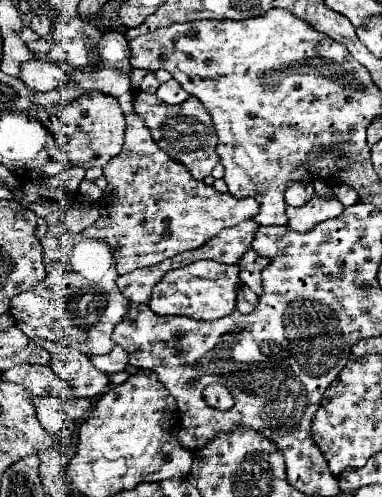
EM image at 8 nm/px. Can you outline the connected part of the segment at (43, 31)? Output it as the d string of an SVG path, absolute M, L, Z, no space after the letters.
M33 16L29 26L39 38L47 38L51 34L51 22L49 22L47 16Z

